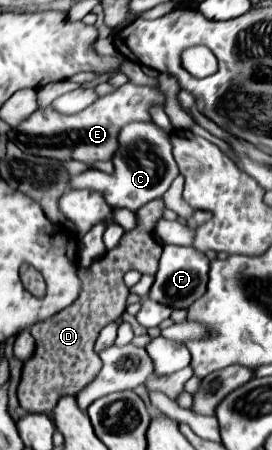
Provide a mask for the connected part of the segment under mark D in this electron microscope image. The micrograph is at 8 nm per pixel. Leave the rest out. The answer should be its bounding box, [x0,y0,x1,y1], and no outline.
[18,200,162,412]

